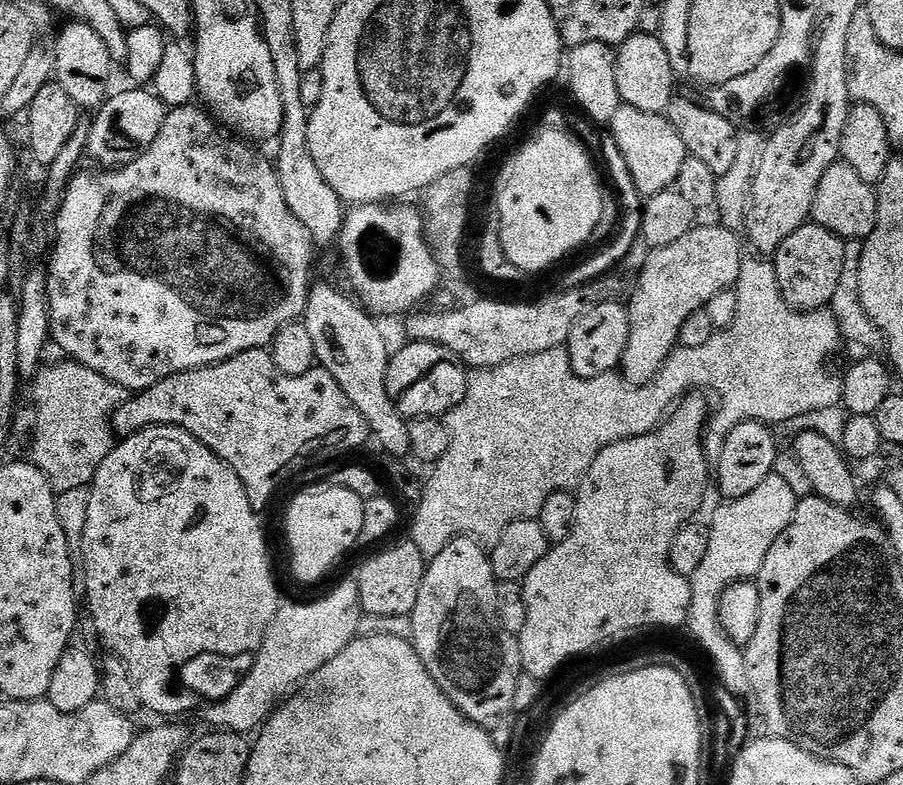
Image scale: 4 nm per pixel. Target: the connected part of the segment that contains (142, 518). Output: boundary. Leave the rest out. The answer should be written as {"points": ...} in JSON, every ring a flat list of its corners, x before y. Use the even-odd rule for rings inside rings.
{"points":[[153,426,145,428,142,432,136,432,133,436,123,437,113,447,110,454,106,454,106,462,102,462,102,466,98,466,98,474,92,479,90,485,90,510,86,514,86,530,84,531,84,543,82,551,84,551,84,580,82,576,82,592,88,595,88,612,92,615,92,624,96,627,96,632,100,635,102,643,108,647,115,655,120,656,126,662,126,666,130,666,130,674,134,678,134,682,138,686,138,694,140,695,141,705,145,709,149,708,152,712,157,712,160,718,180,718,183,712,191,710,195,704,198,704,198,697,189,689,183,686,175,686,178,680,180,668,186,662,190,662,190,658,198,658,198,654,222,654,223,656,237,656,238,654,246,654,247,652,256,653,262,646,262,642,266,638,268,628,272,624,276,611,282,606,282,599,276,593,276,580,272,577,272,564,268,561,268,540,264,537,264,528,260,525,261,517,254,510,254,506,250,506,250,498,246,494,246,490,242,486,242,482,238,478,238,474,234,474,234,470,230,470,230,466,226,466,226,462,219,460,217,456,210,451,202,442,198,442,198,438,194,438,188,432,183,432,181,428,166,428,163,426]]}

